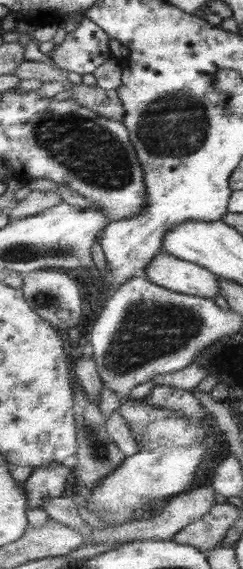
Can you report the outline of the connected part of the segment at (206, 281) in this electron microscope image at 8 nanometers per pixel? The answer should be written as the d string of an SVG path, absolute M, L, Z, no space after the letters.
M160 252L146 267L146 277L176 293L213 299L221 295L218 275L202 265Z

